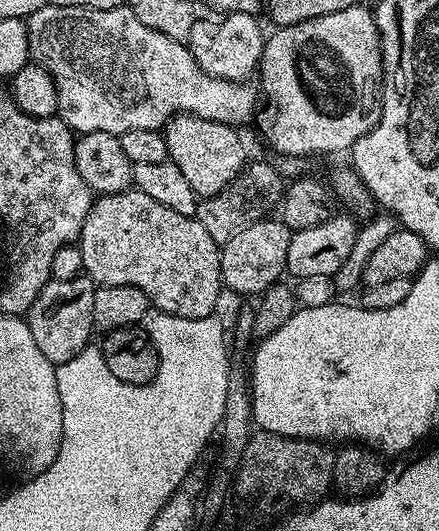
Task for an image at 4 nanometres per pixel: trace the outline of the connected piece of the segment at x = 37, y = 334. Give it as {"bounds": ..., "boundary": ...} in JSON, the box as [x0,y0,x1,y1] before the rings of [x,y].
{"bounds":[25,276,97,364],"boundary":[[[80,276],[73,280],[52,280],[41,288],[37,300],[28,308],[25,320],[29,324],[29,332],[33,332],[33,341],[36,342],[37,348],[45,356],[45,360],[56,364],[65,360],[73,360],[77,352],[81,352],[92,341],[93,335],[93,296],[97,289],[96,283],[92,282],[86,276]]]}

